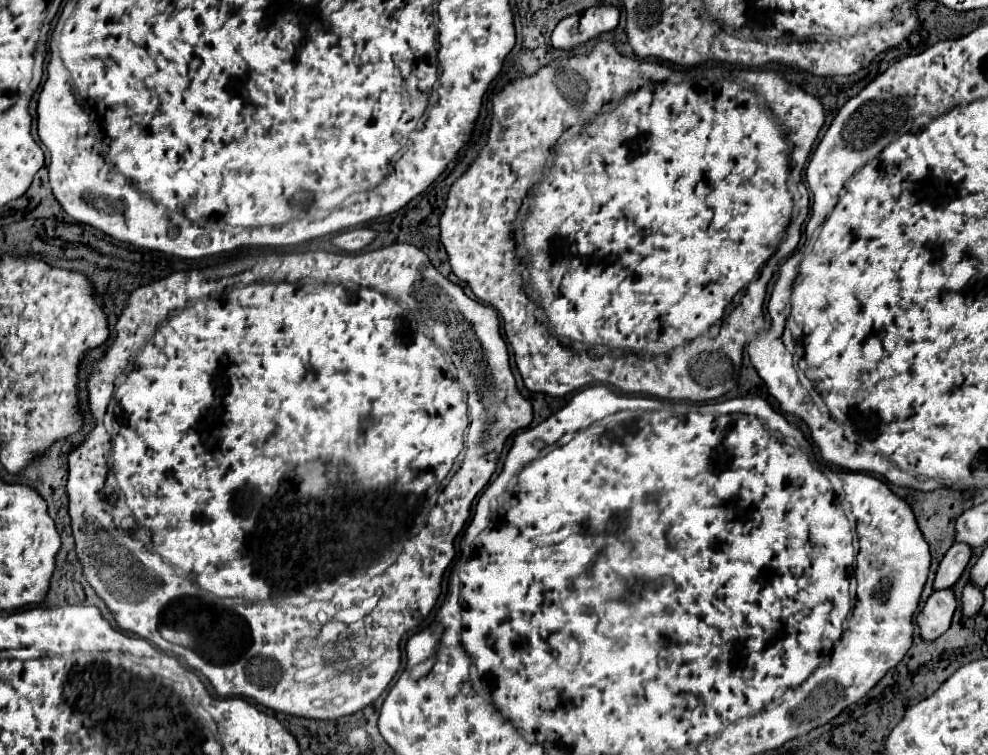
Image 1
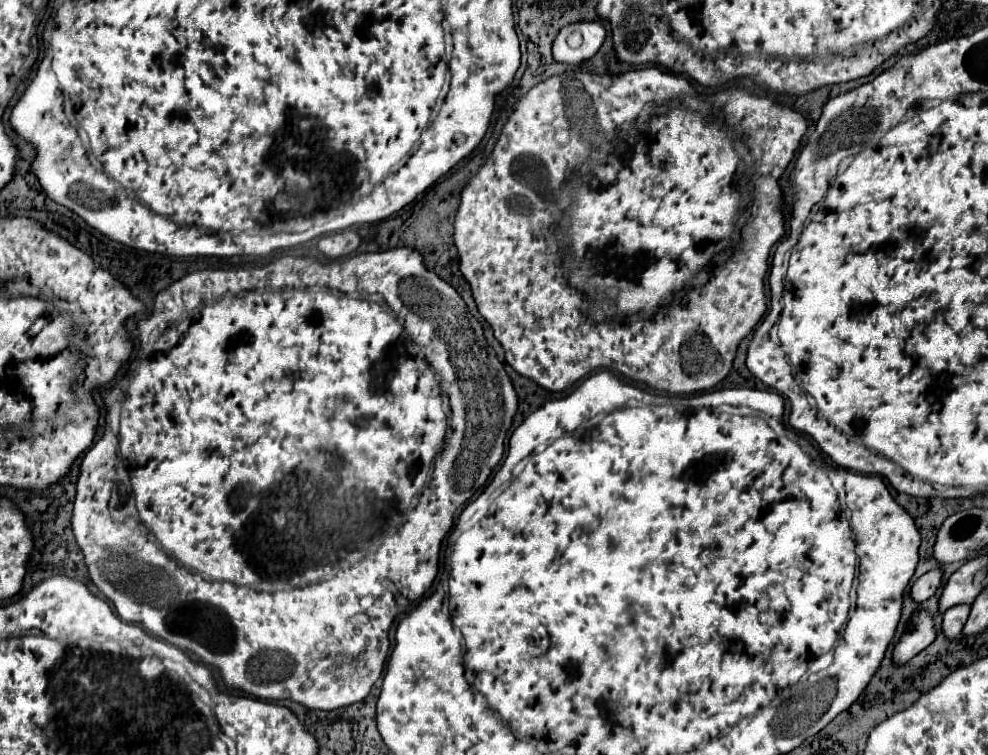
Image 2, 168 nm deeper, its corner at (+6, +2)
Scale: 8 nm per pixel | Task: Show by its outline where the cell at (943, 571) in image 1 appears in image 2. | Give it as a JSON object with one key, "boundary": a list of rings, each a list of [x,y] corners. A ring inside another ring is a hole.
{"boundary":[[[932,569],[912,585],[910,595],[914,601],[926,601],[928,597],[932,597],[936,593],[940,583],[942,583],[942,569]]]}

